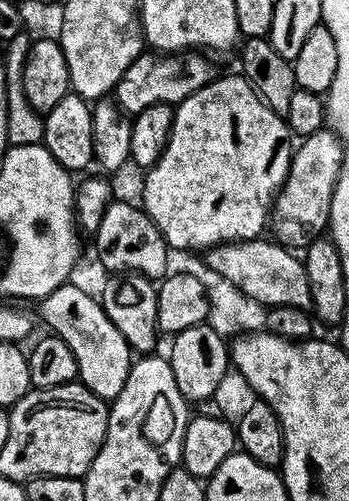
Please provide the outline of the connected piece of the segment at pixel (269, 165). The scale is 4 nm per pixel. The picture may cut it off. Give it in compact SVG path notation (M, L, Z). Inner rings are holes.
M237 73L215 77L176 104L167 145L156 165L144 172L140 206L174 252L201 253L221 243L256 239L270 222L273 201L289 175L294 150L284 118L259 98L245 78Z

